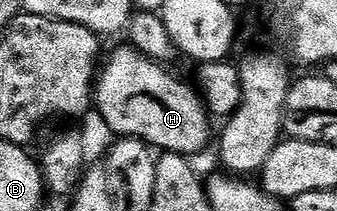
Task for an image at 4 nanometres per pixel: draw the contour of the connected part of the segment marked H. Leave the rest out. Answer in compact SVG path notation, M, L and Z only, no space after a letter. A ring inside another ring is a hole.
M123 44L123 46L117 47L110 55L109 53L106 55L104 59L102 68L98 73L98 78L95 82L94 87L94 103L95 108L98 108L106 126L113 132L117 133L118 137L128 138L128 139L139 139L144 141L150 147L157 149L161 152L173 152L179 153L183 156L188 156L190 158L196 157L196 152L201 152L205 147L209 144L209 139L214 139L215 136L215 128L213 132L213 128L209 125L209 120L211 121L210 113L207 111L206 105L203 103L202 97L198 95L196 91L192 92L188 86L181 82L179 79L175 78L173 75L169 74L167 71L163 70L164 68L156 59L152 57L147 57L143 53L141 53L135 46L130 44Z

